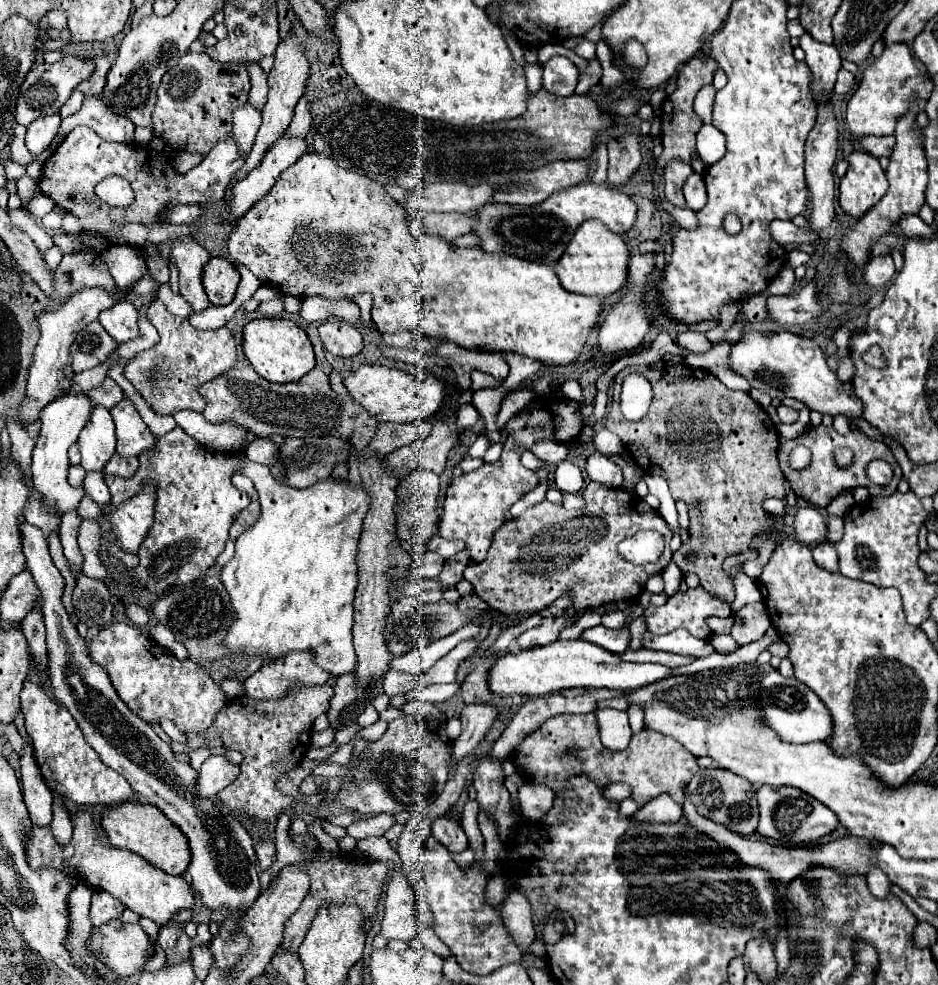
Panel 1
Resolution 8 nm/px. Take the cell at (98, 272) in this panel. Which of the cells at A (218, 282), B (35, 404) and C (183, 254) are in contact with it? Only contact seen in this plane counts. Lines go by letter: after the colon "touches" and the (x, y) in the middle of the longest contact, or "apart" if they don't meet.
A: apart
B: touches (86, 289)
C: apart

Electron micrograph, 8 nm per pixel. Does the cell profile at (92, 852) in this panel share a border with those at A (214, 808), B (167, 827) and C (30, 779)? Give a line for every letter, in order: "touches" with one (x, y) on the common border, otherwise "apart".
A: touches (191, 885)
B: touches (139, 855)
C: touches (40, 826)

